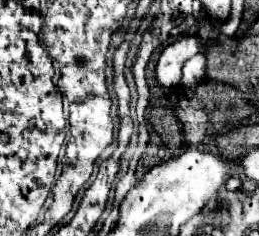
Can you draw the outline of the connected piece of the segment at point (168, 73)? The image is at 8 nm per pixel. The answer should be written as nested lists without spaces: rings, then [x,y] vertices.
[[[185,35],[171,45],[165,47],[165,51],[159,57],[159,63],[155,67],[157,81],[161,87],[179,87],[181,85],[181,69],[183,63],[197,55],[201,47],[201,37],[199,35]]]

